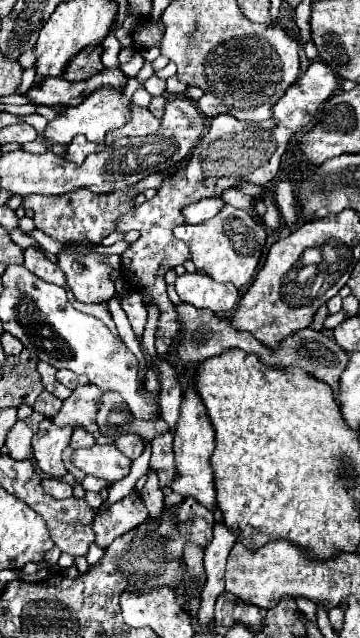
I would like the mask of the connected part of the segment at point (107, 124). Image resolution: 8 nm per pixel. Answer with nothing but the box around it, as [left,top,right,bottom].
[44,77,144,145]

